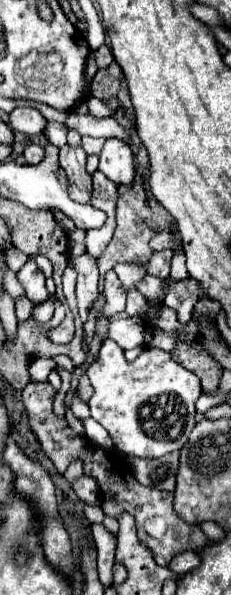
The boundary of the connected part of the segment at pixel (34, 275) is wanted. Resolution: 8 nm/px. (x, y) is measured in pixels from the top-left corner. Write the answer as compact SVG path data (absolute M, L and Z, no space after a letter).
M33 262L23 264L23 268L17 272L17 280L25 288L25 294L27 294L27 298L31 302L41 304L41 302L48 300L49 294L46 288L46 279Z

